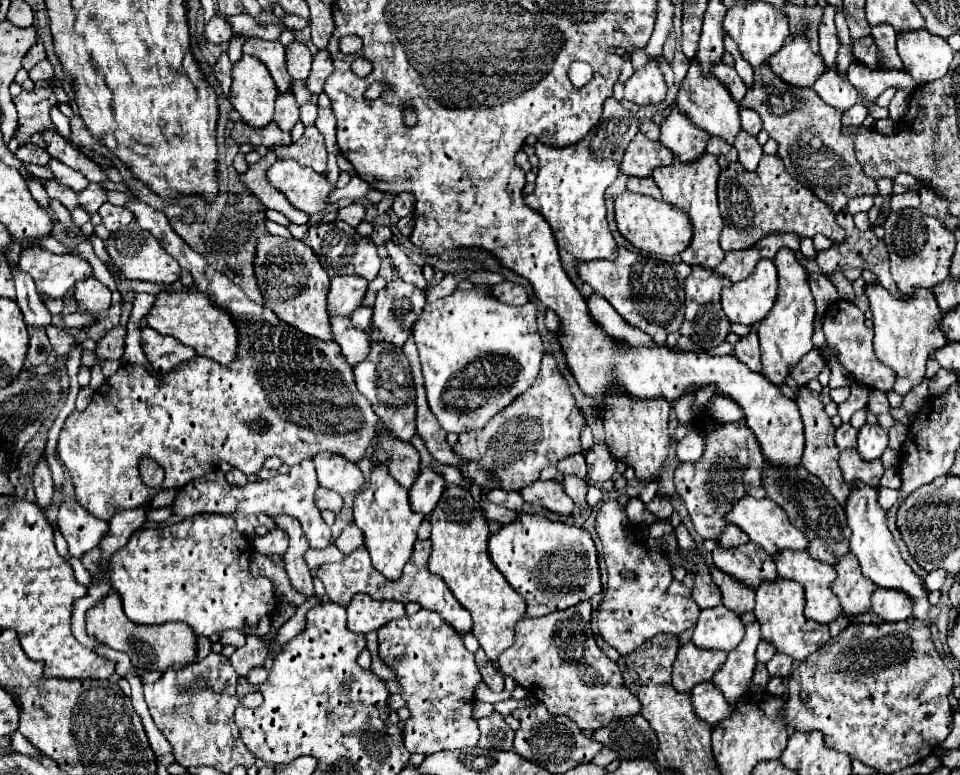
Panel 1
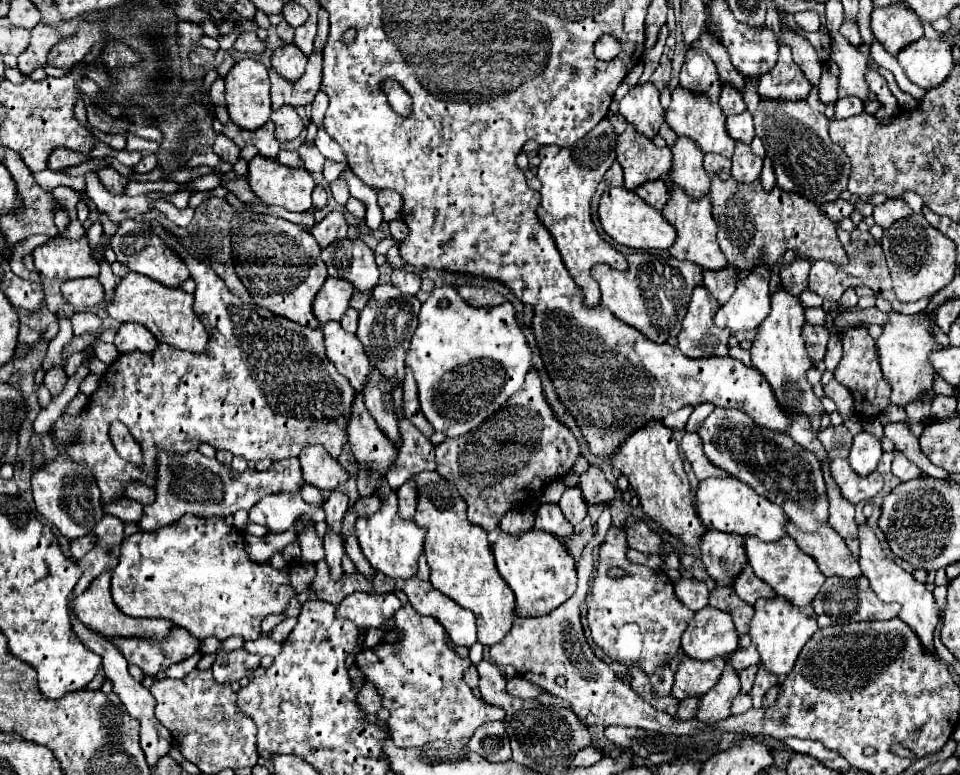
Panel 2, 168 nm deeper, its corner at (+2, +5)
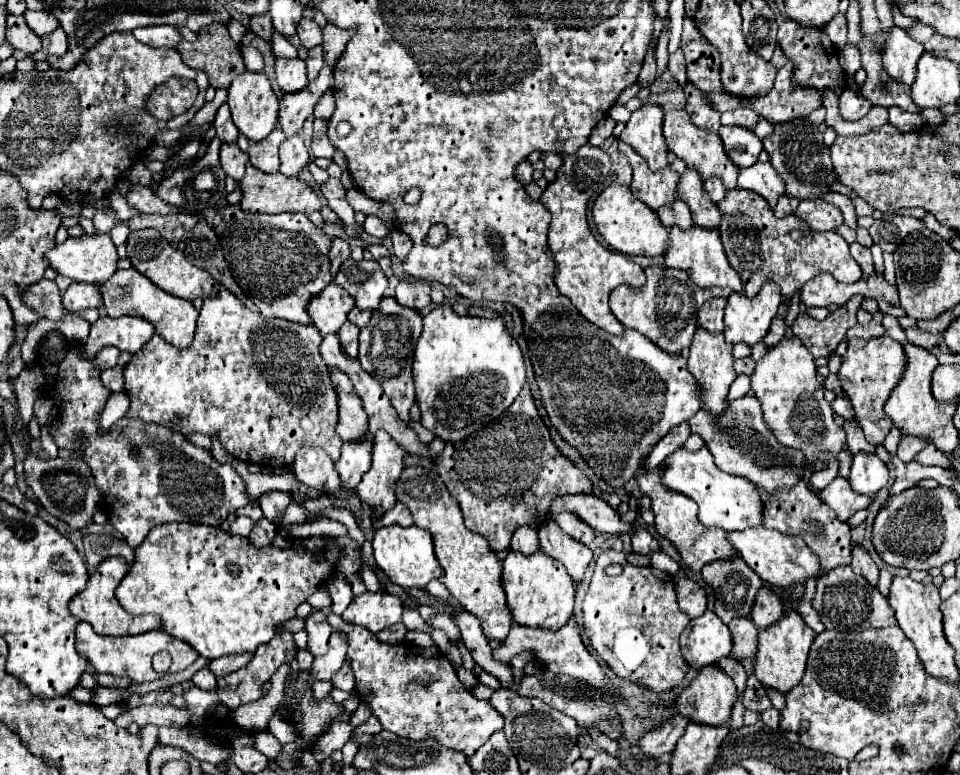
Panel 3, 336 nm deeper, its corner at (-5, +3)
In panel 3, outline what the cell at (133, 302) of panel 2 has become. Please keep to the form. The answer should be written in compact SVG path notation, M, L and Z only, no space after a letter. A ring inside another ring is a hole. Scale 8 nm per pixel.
M133 267L127 271L117 271L111 279L99 285L103 307L109 317L121 317L121 315L137 315L143 319L149 319L155 327L155 333L161 335L167 343L175 347L189 347L193 335L195 335L195 319L197 309L191 301L175 299L173 295L167 295L163 289L155 287L147 277L139 275Z

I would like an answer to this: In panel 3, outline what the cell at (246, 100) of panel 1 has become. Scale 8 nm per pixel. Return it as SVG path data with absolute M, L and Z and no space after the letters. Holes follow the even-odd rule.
M245 71L243 75L233 79L227 93L229 93L227 105L231 109L231 119L233 119L235 127L241 131L241 135L245 135L251 141L261 141L277 127L279 101L275 97L275 93L271 89L271 83L269 83L265 73L249 73L249 71Z

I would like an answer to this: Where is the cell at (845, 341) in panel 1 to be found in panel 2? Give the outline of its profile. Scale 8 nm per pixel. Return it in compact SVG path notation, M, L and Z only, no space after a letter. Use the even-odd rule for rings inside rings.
M848 327L840 333L840 339L844 345L844 355L834 373L834 379L852 391L854 409L860 415L870 417L870 415L882 413L890 405L890 387L880 369L880 363L876 361L876 349L874 349L876 341L868 335L866 327Z

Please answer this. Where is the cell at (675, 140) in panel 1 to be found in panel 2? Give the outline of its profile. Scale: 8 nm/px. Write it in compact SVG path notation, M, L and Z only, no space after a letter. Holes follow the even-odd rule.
M678 137L672 145L672 181L688 189L694 197L702 197L710 189L710 177L702 167L702 151L688 137Z

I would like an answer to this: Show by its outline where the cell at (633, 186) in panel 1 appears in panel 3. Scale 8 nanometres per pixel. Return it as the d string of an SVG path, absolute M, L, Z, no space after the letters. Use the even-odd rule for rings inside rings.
M677 199L675 203L671 203L671 207L663 207L657 211L661 223L665 227L679 227L681 231L687 231L693 227L693 221L691 221L691 211L689 207Z

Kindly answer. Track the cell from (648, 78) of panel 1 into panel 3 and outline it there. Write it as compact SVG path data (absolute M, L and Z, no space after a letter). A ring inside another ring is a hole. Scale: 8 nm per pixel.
M645 103L643 107L631 113L631 119L619 135L623 143L633 147L633 151L649 163L651 171L661 171L669 165L661 125L663 109L655 103Z

